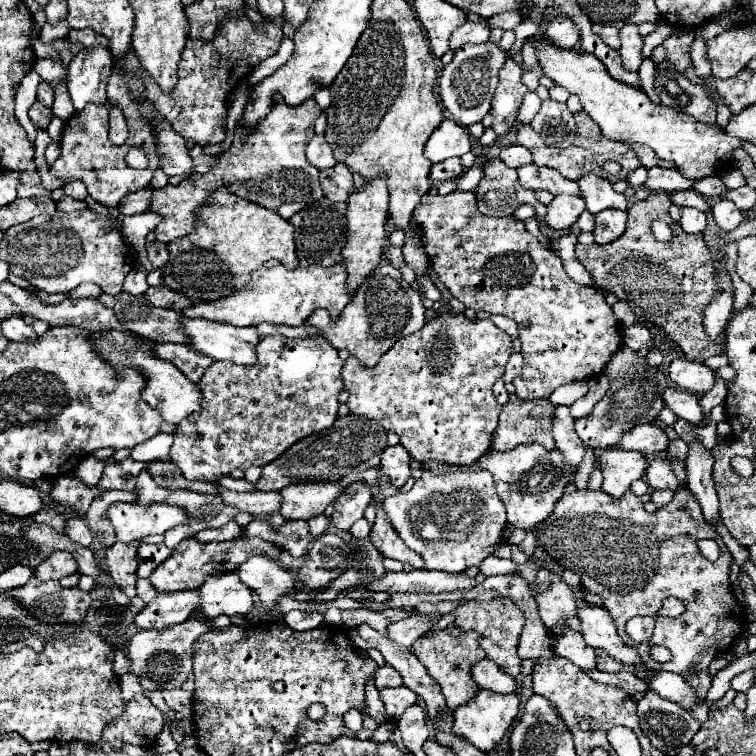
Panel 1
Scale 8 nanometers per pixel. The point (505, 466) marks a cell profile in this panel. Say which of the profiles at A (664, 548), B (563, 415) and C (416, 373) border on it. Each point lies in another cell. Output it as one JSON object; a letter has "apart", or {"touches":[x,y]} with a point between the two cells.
{"A":{"touches":[552,510]},"B":{"touches":[562,455]},"C":{"touches":[455,464]}}

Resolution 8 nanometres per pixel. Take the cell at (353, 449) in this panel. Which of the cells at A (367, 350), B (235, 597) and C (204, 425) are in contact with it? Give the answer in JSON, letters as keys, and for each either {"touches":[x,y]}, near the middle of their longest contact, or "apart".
{"A":"apart","B":"apart","C":{"touches":[299,440]}}

